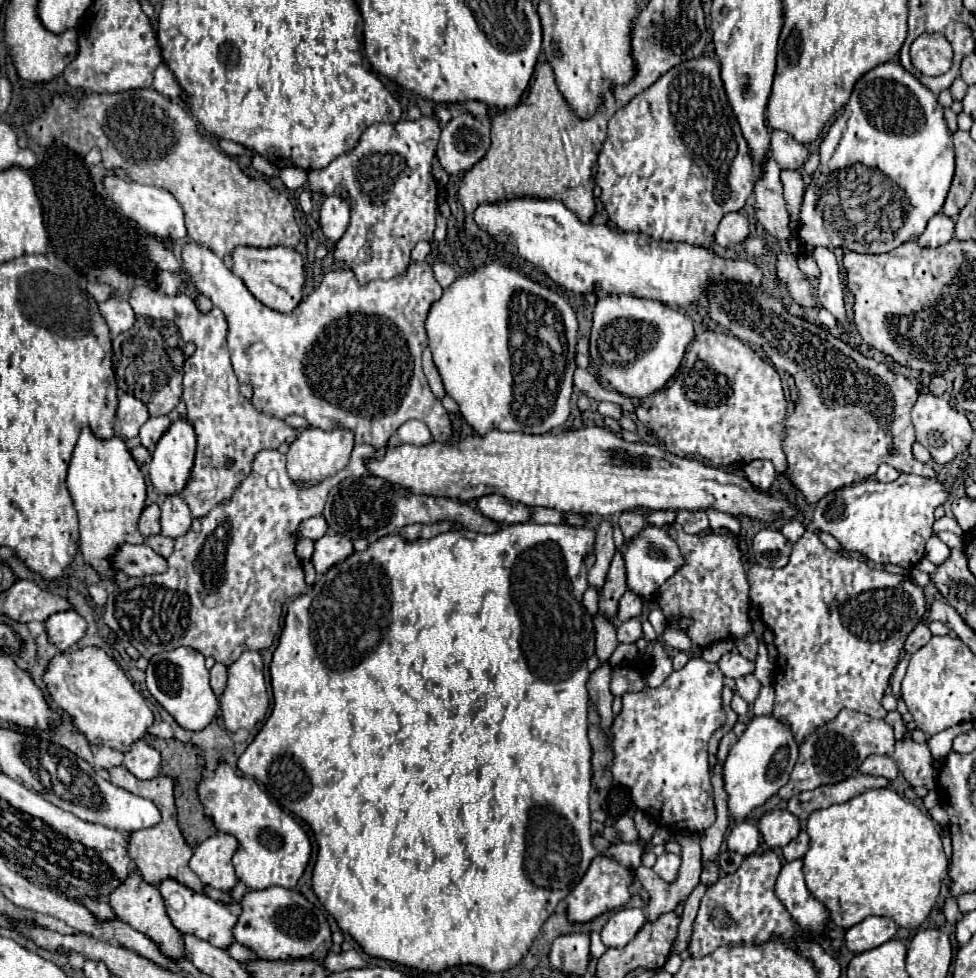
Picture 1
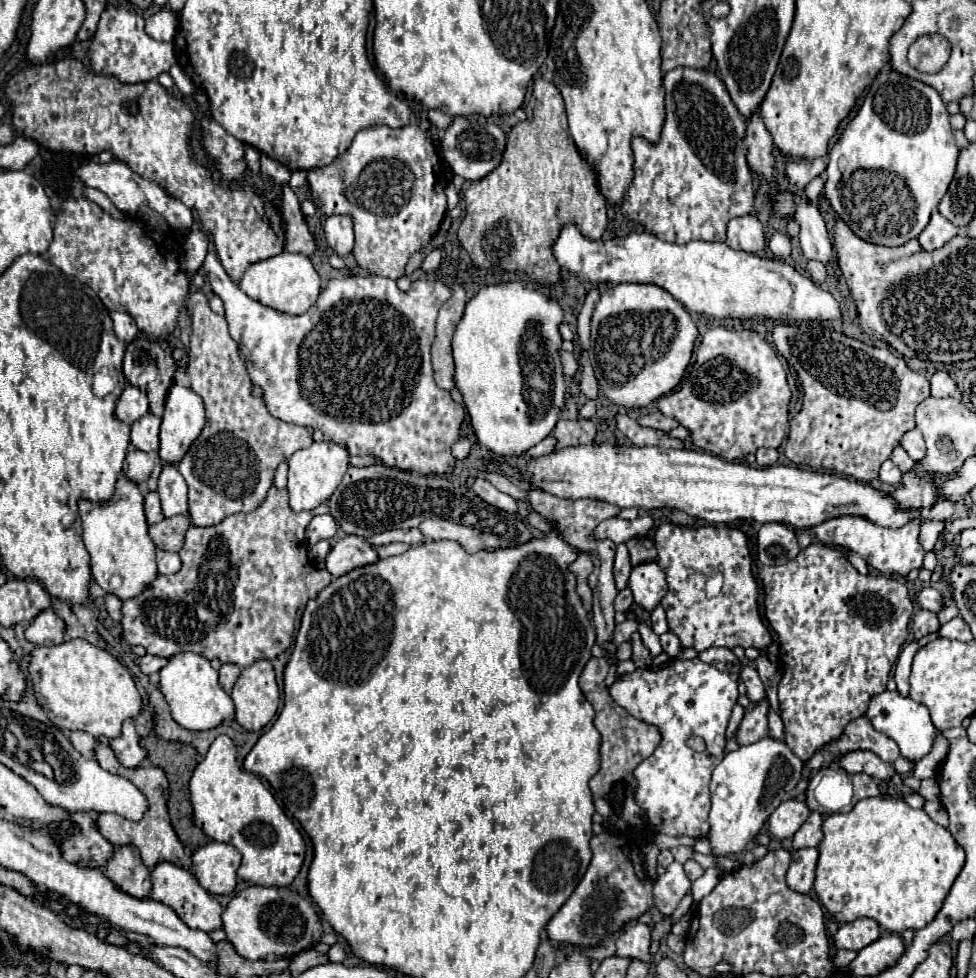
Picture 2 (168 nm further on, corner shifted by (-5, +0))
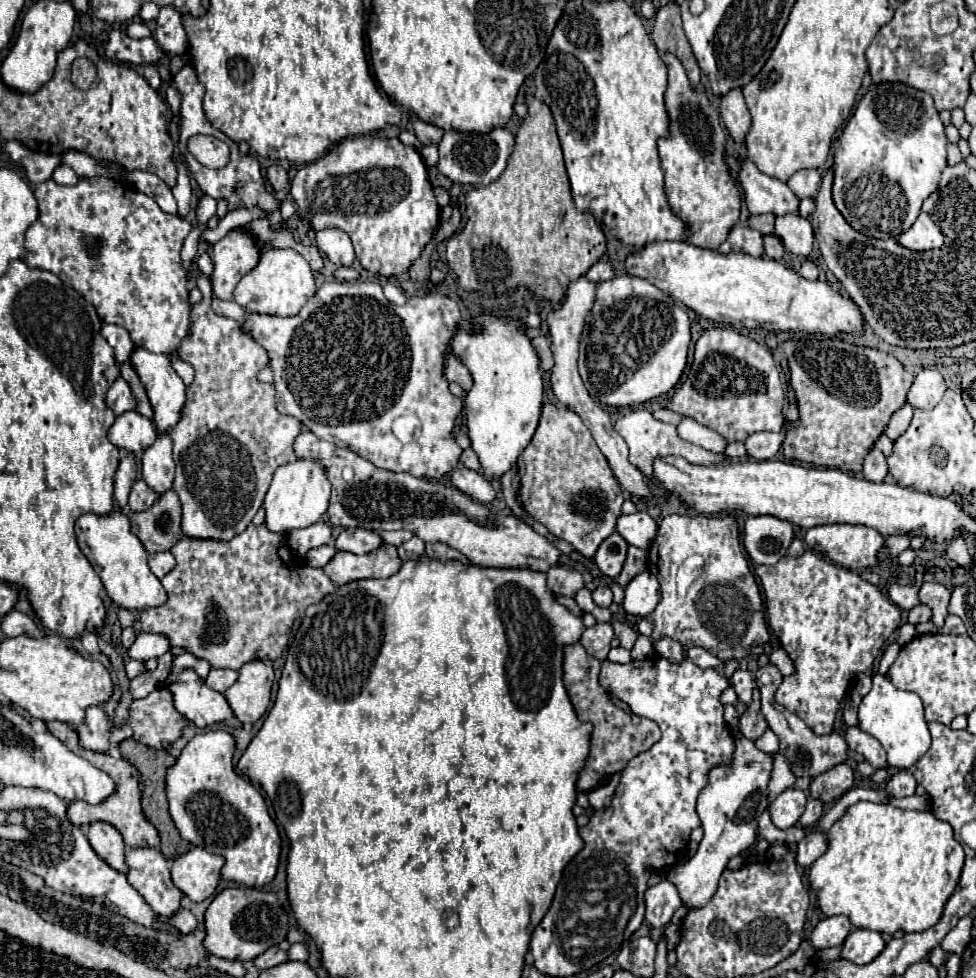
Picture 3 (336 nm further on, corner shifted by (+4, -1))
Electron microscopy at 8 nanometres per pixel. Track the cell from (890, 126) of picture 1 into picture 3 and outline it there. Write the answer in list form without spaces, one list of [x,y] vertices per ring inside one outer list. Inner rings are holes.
[[[902,83],[874,85],[860,99],[834,151],[832,199],[836,209],[858,233],[864,233],[874,239],[896,239],[912,227],[924,199],[928,199],[938,189],[940,173],[946,167],[946,143],[948,139],[944,133],[944,125],[928,93]]]

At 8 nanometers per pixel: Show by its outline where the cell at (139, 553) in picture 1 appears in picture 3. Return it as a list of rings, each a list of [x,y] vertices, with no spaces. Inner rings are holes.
[[[170,551],[150,555],[150,557],[148,557],[148,563],[150,563],[152,573],[154,573],[158,579],[162,579],[166,573],[170,573],[170,571],[174,569],[174,565],[176,565],[176,561],[174,561],[174,557],[172,557]]]

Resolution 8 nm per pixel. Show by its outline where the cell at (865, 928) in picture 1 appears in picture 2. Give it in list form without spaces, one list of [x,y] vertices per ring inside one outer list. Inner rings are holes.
[[[859,918],[853,922],[843,924],[835,934],[833,934],[833,944],[835,948],[845,948],[845,950],[861,950],[863,946],[875,942],[881,936],[881,928],[875,920],[871,918]]]

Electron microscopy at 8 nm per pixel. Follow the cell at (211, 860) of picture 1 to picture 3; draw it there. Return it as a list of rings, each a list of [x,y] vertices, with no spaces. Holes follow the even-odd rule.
[[[192,847],[186,855],[174,861],[172,881],[192,901],[204,901],[214,895],[224,863],[226,859],[222,855],[208,853],[202,847]]]

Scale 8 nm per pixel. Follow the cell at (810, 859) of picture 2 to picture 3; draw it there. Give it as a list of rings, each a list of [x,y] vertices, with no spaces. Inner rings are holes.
[[[812,833],[804,837],[796,847],[796,863],[802,867],[812,865],[822,853],[826,851],[826,835],[824,833]]]

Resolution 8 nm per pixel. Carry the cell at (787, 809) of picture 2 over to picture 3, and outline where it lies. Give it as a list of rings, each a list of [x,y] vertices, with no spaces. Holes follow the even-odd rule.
[[[786,789],[770,805],[770,819],[778,829],[788,829],[798,823],[806,807],[806,793],[798,789]]]

